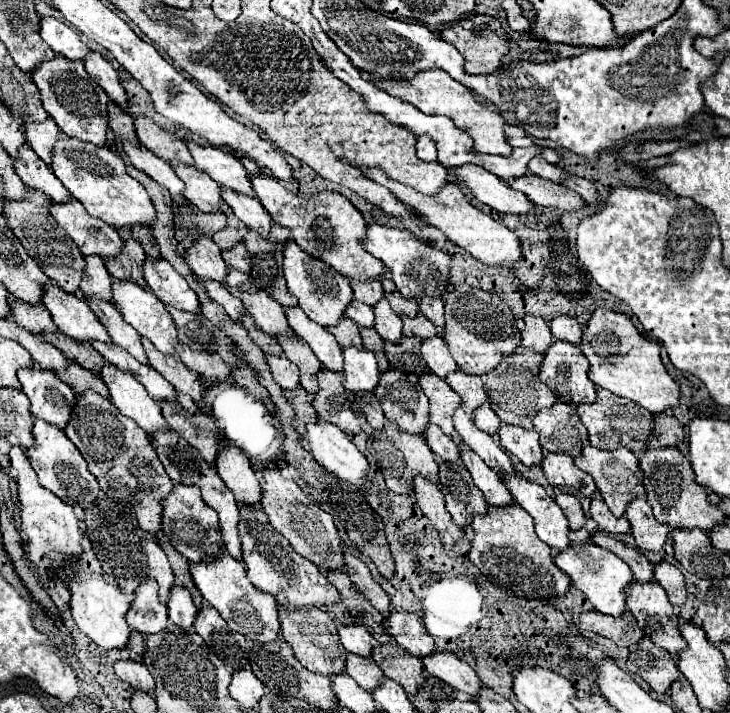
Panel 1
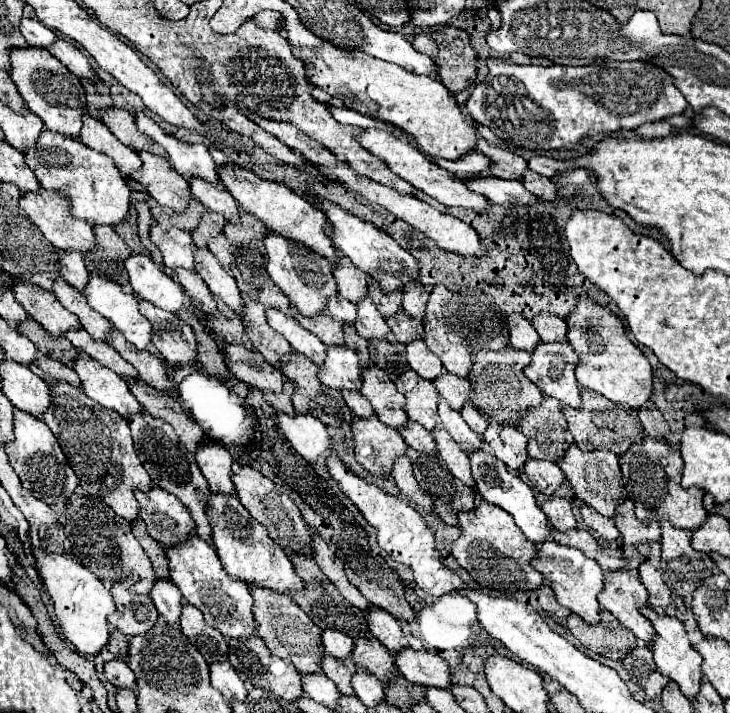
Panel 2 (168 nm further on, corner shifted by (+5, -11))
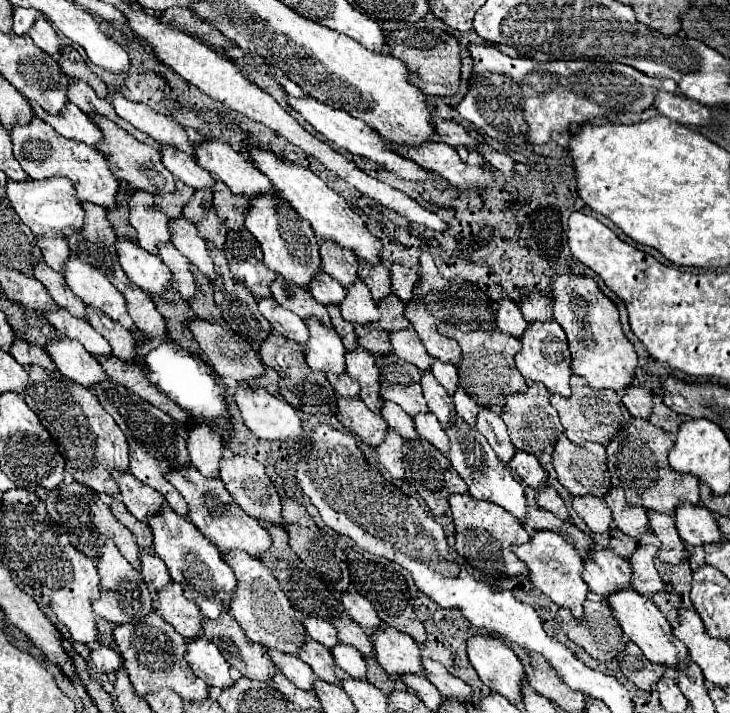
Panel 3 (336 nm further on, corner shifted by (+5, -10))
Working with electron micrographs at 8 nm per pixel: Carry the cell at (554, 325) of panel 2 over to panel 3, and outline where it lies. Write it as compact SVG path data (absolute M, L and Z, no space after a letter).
M528 294L522 304L520 310L526 318L526 322L546 322L552 318L552 302L546 296L540 294Z

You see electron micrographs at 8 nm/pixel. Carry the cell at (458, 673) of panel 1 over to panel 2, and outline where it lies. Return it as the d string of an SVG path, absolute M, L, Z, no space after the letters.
M404 647L404 651L394 653L394 665L406 681L418 683L422 687L450 687L450 669L442 657L426 651Z

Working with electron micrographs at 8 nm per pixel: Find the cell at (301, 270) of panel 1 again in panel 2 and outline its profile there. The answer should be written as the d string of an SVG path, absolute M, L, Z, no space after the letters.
M268 231L264 237L264 247L268 253L266 271L270 279L282 289L282 293L298 307L298 311L306 317L314 317L320 311L326 309L326 301L334 295L338 295L336 281L332 277L332 263L324 259L322 255L306 249L302 243L294 243L292 239L286 239L274 231Z

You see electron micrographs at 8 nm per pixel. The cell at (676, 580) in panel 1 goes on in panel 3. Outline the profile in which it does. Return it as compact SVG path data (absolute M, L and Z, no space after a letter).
M638 550L630 558L630 564L632 564L632 572L634 572L632 588L638 594L642 594L646 598L652 598L656 592L662 590L662 578L654 568L654 556L646 554L644 550Z

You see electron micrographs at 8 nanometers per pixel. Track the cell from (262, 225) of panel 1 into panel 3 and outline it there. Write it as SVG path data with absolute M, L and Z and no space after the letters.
M170 146L160 148L162 162L164 166L186 186L194 190L212 190L214 188L214 178L210 172L206 172L202 166L198 166L196 158L180 152L180 150L170 150Z

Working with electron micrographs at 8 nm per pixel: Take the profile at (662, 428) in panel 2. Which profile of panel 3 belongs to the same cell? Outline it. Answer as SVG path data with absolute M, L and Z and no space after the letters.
M632 384L632 386L628 386L624 390L622 402L624 402L624 406L630 410L630 414L634 418L650 420L650 416L652 416L652 392L644 390L638 384Z

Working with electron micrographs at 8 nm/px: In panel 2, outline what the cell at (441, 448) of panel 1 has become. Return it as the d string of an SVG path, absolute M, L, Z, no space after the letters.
M410 421L404 429L400 427L398 431L400 431L400 435L404 437L406 445L414 447L418 453L434 453L434 451L436 451L436 443L434 443L432 435L430 435L420 423Z

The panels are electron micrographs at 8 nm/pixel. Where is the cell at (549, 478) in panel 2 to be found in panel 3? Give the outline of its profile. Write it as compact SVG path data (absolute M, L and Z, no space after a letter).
M516 452L514 458L510 460L510 468L534 490L544 490L546 488L546 472L540 464L540 460L534 454L528 452Z

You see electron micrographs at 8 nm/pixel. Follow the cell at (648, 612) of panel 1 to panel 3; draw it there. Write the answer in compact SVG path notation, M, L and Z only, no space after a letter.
M594 548L594 554L586 554L584 558L584 582L588 584L590 592L602 598L604 604L608 604L612 594L632 586L630 562L616 556L612 550Z

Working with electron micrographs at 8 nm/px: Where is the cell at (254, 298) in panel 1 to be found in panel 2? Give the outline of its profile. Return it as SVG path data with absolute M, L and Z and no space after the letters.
M194 247L194 259L196 259L196 273L204 279L204 283L210 287L212 295L220 297L232 311L242 313L242 297L240 289L236 287L236 281L230 273L224 271L224 267L218 263L218 259L208 251Z

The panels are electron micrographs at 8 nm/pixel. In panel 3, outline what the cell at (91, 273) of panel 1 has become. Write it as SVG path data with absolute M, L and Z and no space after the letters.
M36 236L36 242L44 254L46 264L50 264L56 272L62 272L66 266L66 260L70 258L70 248L64 238L42 238Z

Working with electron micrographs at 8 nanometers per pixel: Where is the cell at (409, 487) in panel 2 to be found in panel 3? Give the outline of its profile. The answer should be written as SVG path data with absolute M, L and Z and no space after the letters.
M388 430L386 440L382 442L382 446L376 448L378 454L378 462L392 474L392 478L396 478L398 482L404 482L404 466L402 466L402 444L404 438L398 436L394 430Z

